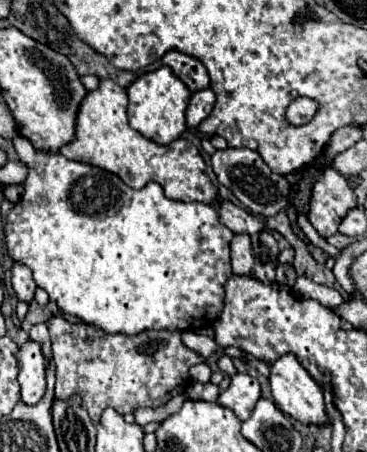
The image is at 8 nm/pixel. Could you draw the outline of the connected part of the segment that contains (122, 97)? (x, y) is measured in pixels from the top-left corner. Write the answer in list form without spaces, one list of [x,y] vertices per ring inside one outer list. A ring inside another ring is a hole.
[[[102,79],[98,89],[86,93],[76,117],[74,141],[64,145],[58,153],[70,161],[116,173],[132,189],[142,189],[146,183],[156,181],[162,185],[168,199],[200,201],[208,205],[214,205],[218,199],[218,191],[206,175],[206,163],[188,139],[176,139],[174,147],[158,147],[128,125],[128,93],[112,79]]]

